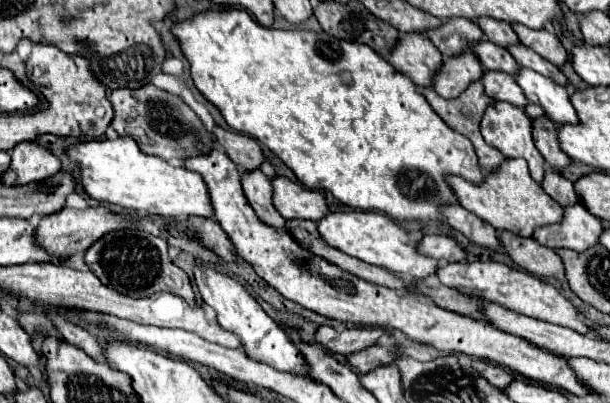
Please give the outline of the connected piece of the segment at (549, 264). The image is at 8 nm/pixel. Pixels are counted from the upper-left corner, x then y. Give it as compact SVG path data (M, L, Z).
M503 231L499 239L507 253L511 255L511 259L525 271L537 277L555 277L565 273L561 257L553 249L539 245L535 239L519 237L511 231Z

